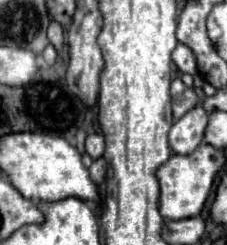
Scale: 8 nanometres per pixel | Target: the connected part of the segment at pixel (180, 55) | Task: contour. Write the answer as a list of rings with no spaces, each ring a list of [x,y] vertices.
[[[182,43],[176,45],[176,49],[174,49],[174,53],[172,53],[172,61],[176,63],[176,67],[178,67],[182,73],[190,73],[190,75],[196,75],[196,73],[198,73],[194,53],[192,53],[186,45],[182,45]]]

